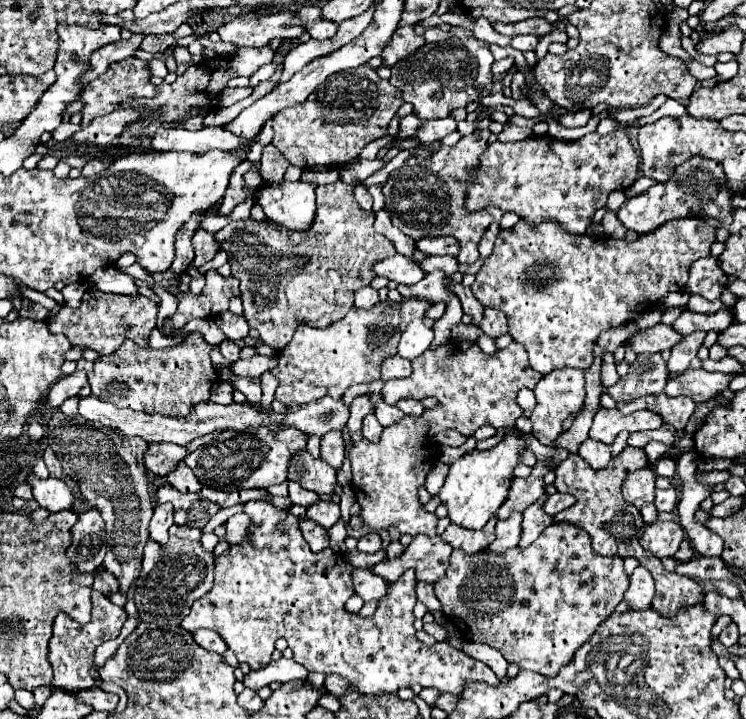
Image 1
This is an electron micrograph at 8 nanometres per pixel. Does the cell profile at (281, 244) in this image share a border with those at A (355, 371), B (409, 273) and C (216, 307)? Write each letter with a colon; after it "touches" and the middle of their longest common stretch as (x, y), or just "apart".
A: touches (315, 326)
B: touches (380, 260)
C: touches (238, 285)

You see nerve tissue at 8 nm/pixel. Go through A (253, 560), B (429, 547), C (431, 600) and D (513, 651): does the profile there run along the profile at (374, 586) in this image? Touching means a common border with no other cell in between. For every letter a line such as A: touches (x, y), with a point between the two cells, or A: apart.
A: touches (353, 581)
B: touches (377, 575)
C: apart
D: apart

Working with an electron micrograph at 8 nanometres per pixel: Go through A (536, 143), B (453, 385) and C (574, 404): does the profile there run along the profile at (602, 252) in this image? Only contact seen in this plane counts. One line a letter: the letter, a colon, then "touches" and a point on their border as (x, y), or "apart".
A: touches (558, 224)
B: touches (528, 357)
C: touches (564, 367)

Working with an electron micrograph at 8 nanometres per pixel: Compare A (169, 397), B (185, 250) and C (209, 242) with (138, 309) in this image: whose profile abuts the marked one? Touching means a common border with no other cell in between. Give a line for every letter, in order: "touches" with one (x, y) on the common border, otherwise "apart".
A: touches (121, 344)
B: apart
C: apart

